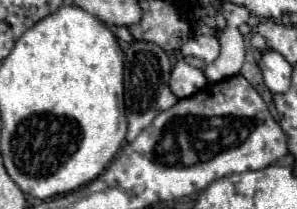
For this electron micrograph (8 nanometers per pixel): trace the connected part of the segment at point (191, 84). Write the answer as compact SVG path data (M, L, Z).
M183 59L175 63L171 79L169 79L169 89L173 89L175 97L179 97L179 99L191 97L205 85L207 85L207 79L205 79L203 69L195 69L189 63L185 63Z

